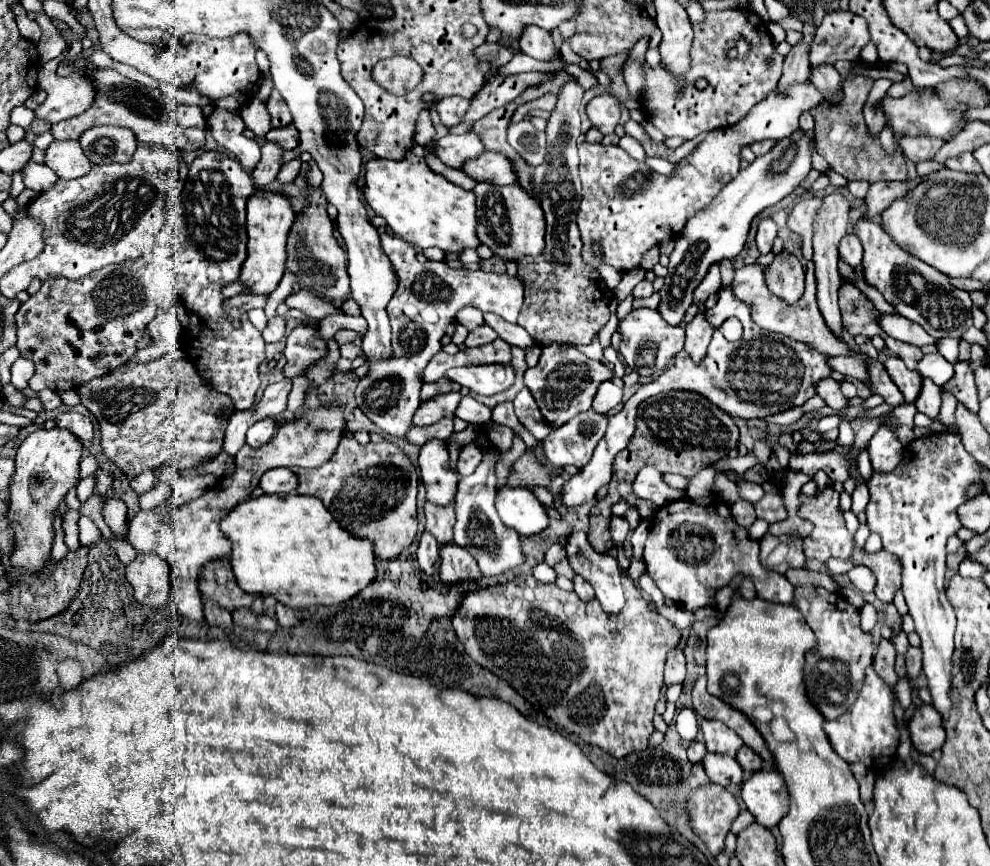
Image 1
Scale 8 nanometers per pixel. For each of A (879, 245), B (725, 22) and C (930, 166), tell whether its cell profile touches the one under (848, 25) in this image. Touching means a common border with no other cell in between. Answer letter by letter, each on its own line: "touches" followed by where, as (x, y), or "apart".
A: apart
B: apart
C: apart

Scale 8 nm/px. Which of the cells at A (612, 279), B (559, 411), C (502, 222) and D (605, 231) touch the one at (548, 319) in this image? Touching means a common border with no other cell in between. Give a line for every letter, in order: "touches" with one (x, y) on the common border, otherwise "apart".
A: touches (603, 279)
B: touches (553, 343)
C: touches (544, 234)
D: touches (577, 211)

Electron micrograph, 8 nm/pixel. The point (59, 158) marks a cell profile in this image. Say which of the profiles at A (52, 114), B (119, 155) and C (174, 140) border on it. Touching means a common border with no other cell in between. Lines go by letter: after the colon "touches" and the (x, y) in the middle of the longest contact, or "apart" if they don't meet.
A: apart
B: touches (84, 153)
C: touches (67, 139)

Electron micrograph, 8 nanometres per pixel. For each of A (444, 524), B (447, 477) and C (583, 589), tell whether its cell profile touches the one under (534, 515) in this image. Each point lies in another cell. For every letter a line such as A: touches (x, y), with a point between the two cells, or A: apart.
A: apart
B: apart
C: apart

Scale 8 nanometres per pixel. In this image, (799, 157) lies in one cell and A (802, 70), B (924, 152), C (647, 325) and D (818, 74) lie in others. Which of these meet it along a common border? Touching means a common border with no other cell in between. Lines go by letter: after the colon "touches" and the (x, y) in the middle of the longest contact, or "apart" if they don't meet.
A: apart
B: apart
C: touches (668, 323)
D: apart

